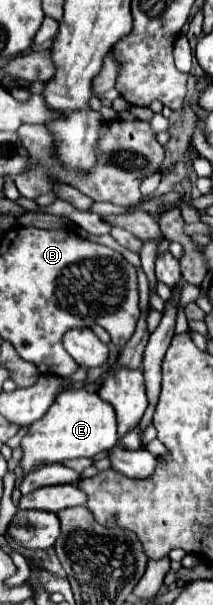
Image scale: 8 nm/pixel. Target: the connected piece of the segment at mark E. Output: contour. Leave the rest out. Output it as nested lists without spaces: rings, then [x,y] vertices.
[[[74,389],[74,391],[62,391],[56,397],[56,403],[48,409],[48,413],[30,425],[28,435],[22,439],[22,469],[28,473],[32,465],[46,461],[46,463],[58,463],[64,459],[76,459],[76,457],[94,457],[100,451],[106,451],[118,443],[116,435],[116,413],[112,411],[112,405],[104,403],[96,391],[88,389]]]

